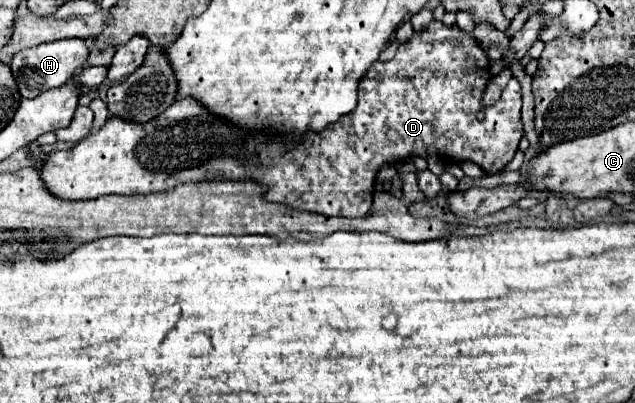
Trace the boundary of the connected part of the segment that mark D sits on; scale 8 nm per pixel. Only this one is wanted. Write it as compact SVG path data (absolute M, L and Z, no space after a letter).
M430 21L426 29L416 31L410 41L400 43L394 59L376 61L368 69L366 77L358 85L358 105L352 113L340 117L336 123L322 131L306 131L300 141L288 147L288 141L272 133L270 129L252 131L238 127L224 117L210 113L194 97L176 99L160 117L152 121L136 123L120 117L108 117L108 121L96 133L84 137L78 145L64 151L52 151L40 169L48 191L62 199L94 199L110 193L118 195L146 195L156 191L174 189L178 183L188 181L240 181L248 179L266 187L264 199L280 203L298 211L312 211L322 215L362 217L372 207L372 191L378 171L384 165L396 165L412 157L438 155L442 161L472 161L486 173L498 173L512 161L522 139L520 121L520 83L512 79L498 103L484 107L482 95L492 81L490 61L478 39L458 25L444 25L442 21Z

